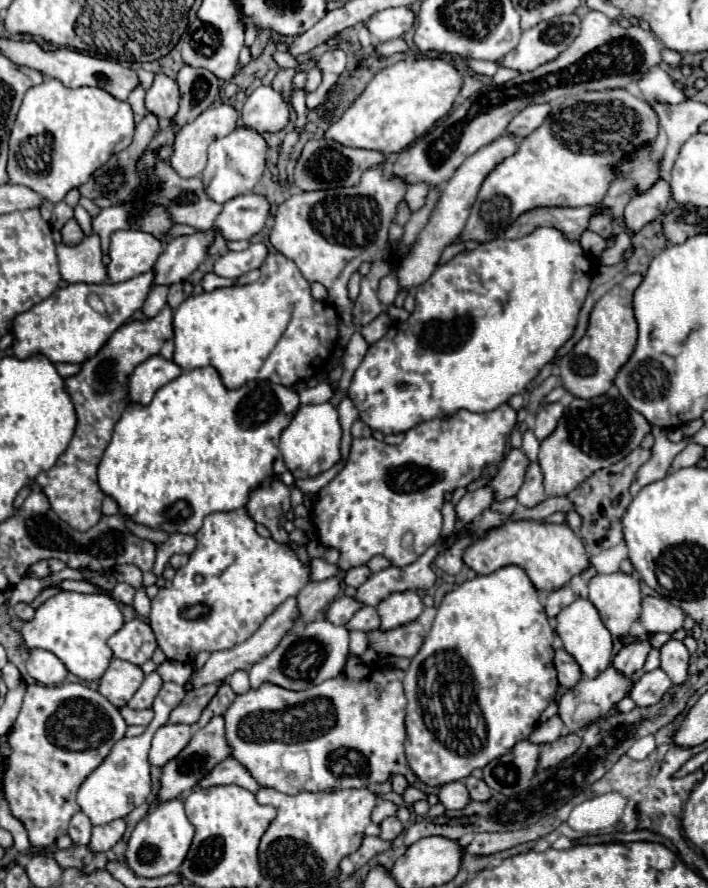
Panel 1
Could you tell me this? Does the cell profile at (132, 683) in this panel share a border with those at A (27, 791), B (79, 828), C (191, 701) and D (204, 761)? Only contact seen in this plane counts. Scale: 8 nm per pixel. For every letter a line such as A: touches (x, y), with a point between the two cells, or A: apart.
A: touches (108, 699)
B: apart
C: apart
D: apart

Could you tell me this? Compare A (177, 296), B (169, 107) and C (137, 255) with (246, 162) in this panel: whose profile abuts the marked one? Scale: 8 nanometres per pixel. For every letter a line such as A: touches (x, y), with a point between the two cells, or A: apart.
A: apart
B: apart
C: apart

